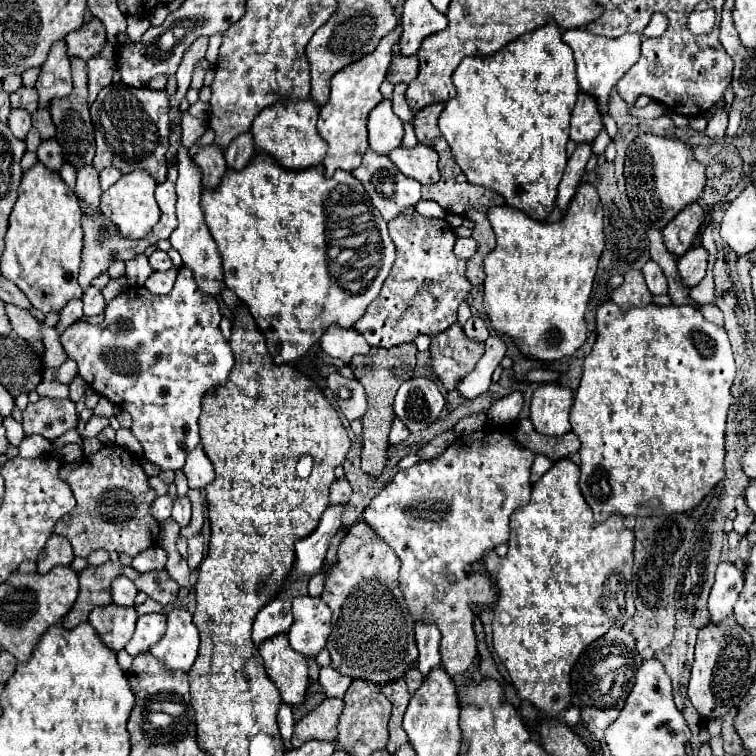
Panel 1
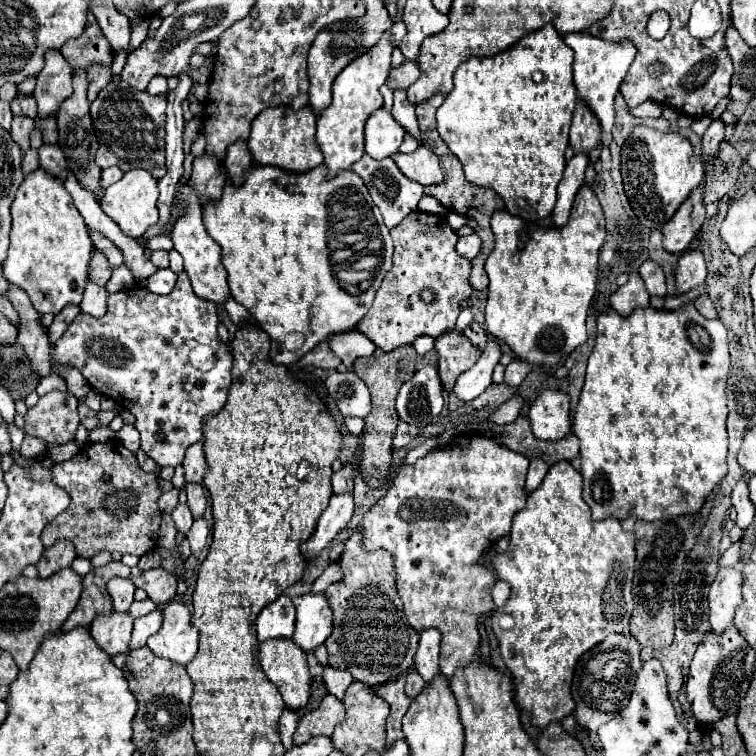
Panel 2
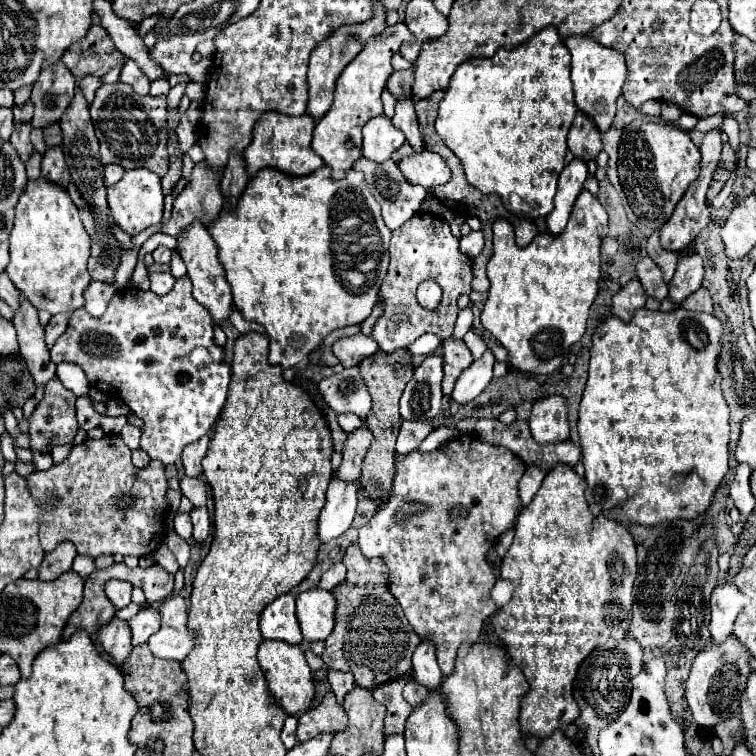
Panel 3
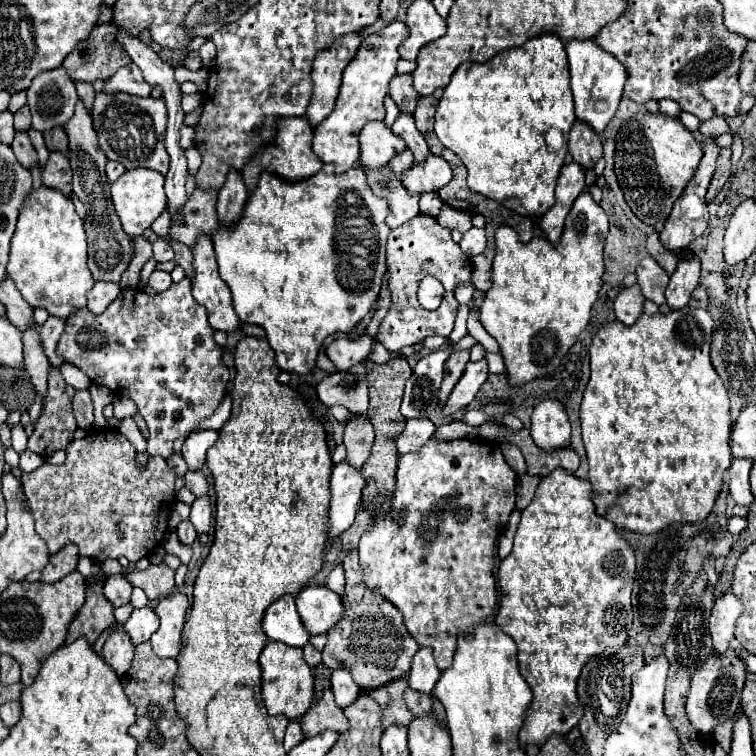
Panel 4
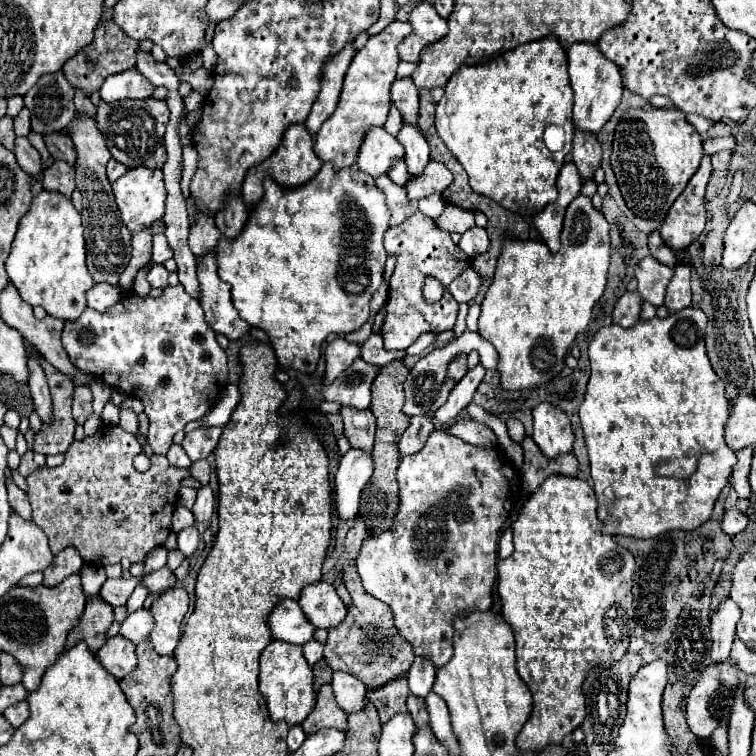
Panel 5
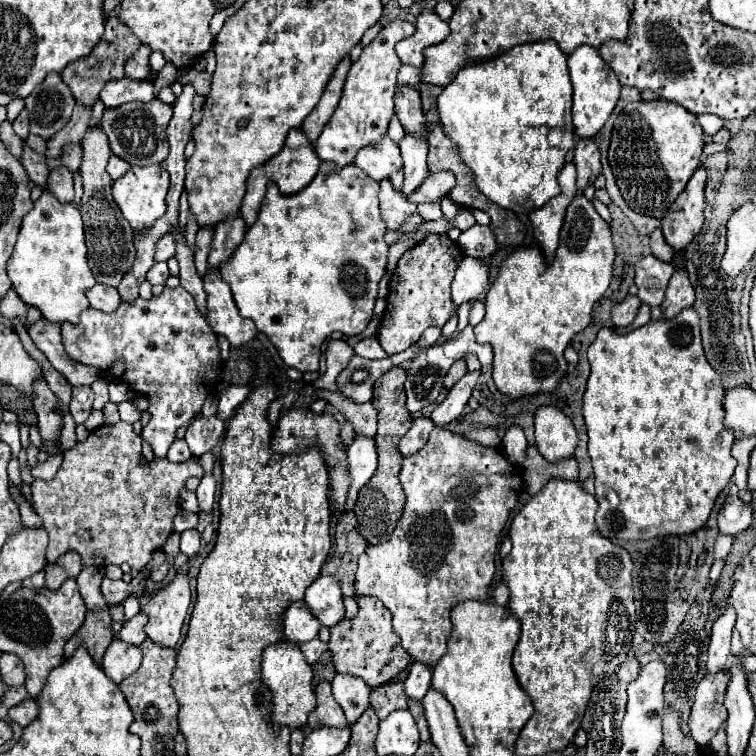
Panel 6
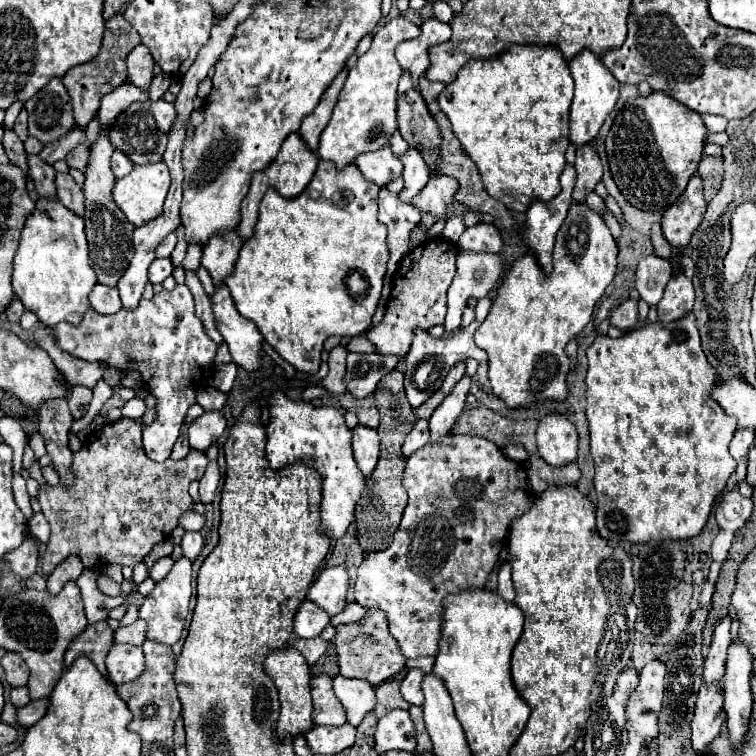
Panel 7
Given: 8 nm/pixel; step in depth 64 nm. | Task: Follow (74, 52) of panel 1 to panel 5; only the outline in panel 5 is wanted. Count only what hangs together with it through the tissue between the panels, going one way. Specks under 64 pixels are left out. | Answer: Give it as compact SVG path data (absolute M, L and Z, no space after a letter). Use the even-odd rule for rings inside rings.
M108 20L96 28L94 40L62 66L62 72L74 88L82 88L86 94L92 94L96 88L100 88L100 84L110 74L118 74L128 68L134 68L136 50L138 50L138 42L132 40L130 36L126 36L124 32L120 32L120 28L116 28L116 24L112 20Z

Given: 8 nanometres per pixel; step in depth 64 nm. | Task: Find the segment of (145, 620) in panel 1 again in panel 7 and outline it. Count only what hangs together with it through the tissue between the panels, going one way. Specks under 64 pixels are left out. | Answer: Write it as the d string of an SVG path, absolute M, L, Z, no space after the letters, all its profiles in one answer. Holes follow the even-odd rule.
M138 618L130 626L122 626L114 632L114 642L126 642L132 646L142 646L144 640L146 640L146 624L142 618Z

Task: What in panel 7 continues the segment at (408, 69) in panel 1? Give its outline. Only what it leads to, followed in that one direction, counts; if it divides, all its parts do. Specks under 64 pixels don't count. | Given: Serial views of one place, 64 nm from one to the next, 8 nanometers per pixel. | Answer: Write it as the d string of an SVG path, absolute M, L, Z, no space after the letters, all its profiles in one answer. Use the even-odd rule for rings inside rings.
M416 88L398 96L398 126L402 138L410 146L420 148L428 168L434 168L432 164L436 158L432 152L436 152L436 144L440 142L440 130L436 128L432 116L428 116L428 108Z

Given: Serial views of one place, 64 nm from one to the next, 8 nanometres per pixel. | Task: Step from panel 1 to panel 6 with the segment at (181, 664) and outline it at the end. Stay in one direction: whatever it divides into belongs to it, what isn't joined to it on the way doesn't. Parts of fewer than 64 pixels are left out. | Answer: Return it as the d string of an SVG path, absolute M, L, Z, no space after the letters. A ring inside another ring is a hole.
M188 564L182 568L182 572L178 572L174 576L172 582L168 582L164 588L160 588L154 598L142 606L144 614L148 614L148 628L146 628L146 634L152 642L156 642L158 646L162 648L174 648L180 640L180 634L182 634L182 624L184 624L184 618L188 614L188 606L190 606L190 588L188 588Z

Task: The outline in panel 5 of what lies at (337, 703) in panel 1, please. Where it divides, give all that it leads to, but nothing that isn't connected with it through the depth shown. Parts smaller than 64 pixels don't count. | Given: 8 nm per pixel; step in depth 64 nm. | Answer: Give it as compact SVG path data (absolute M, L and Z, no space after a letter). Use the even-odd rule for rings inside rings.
M324 684L320 688L314 710L302 722L302 730L306 734L314 734L322 728L336 728L336 730L342 730L342 732L348 730L346 712L342 708L338 708L334 694L332 694L332 688L328 684Z

